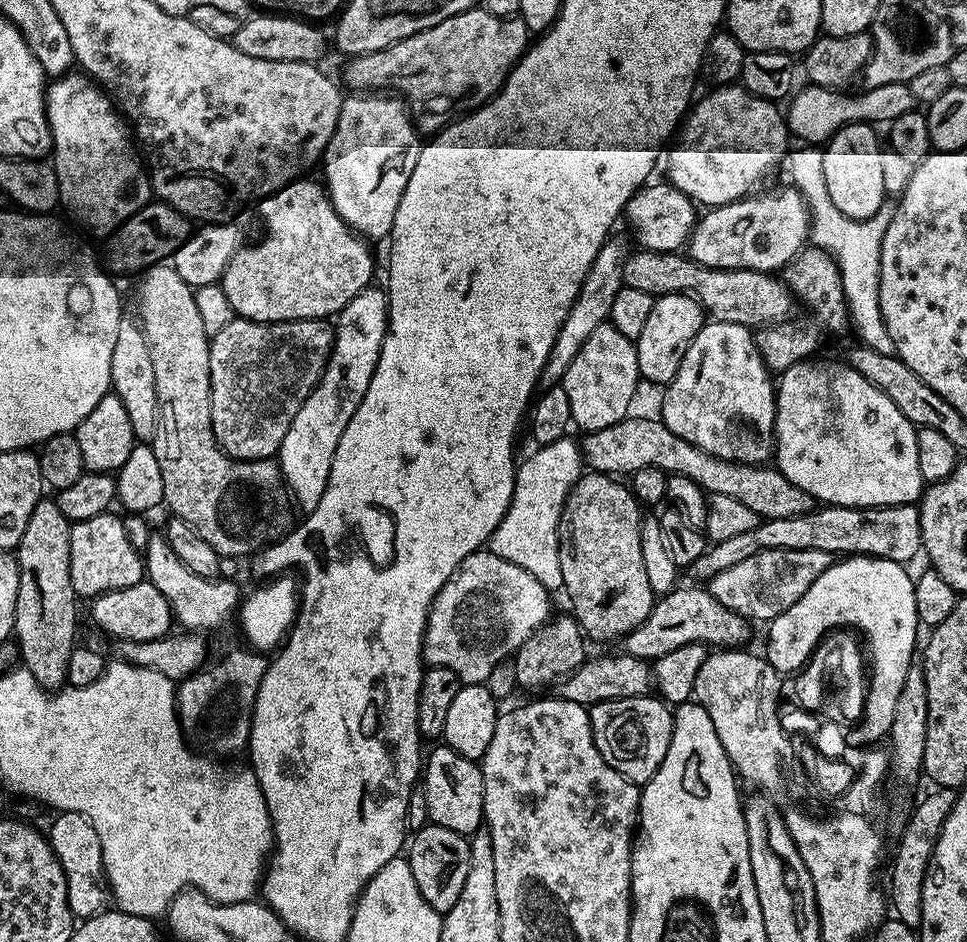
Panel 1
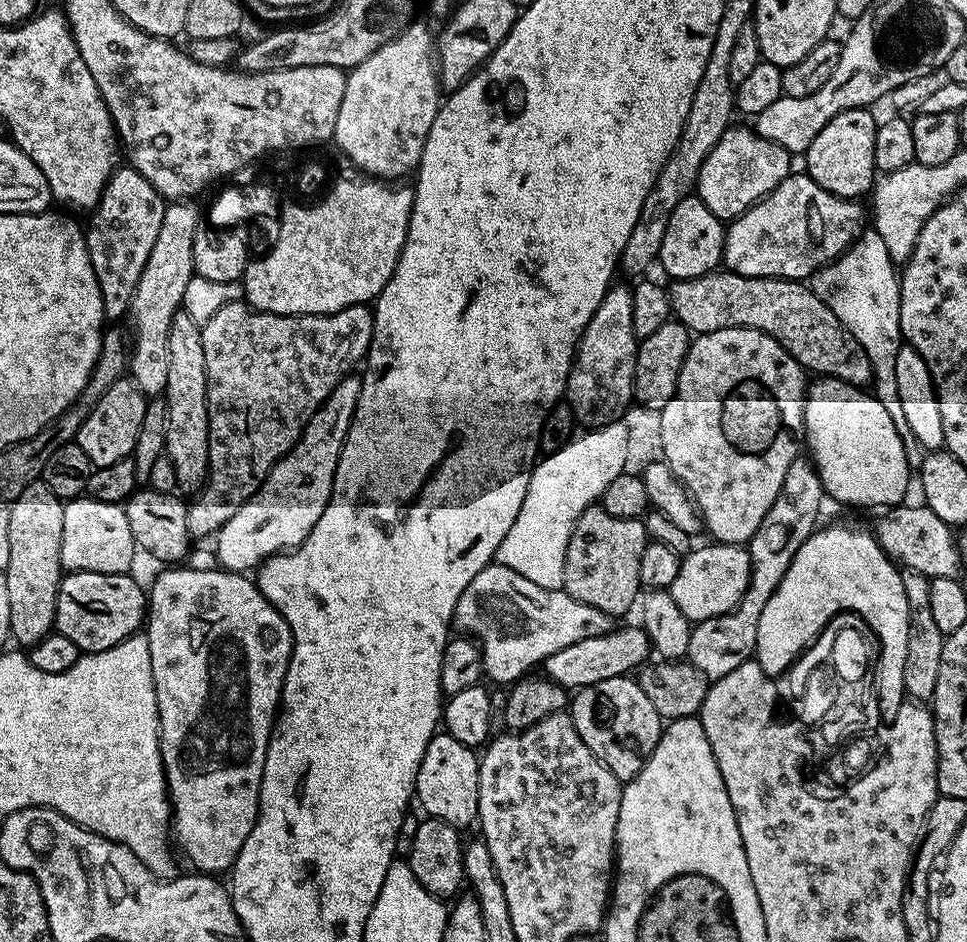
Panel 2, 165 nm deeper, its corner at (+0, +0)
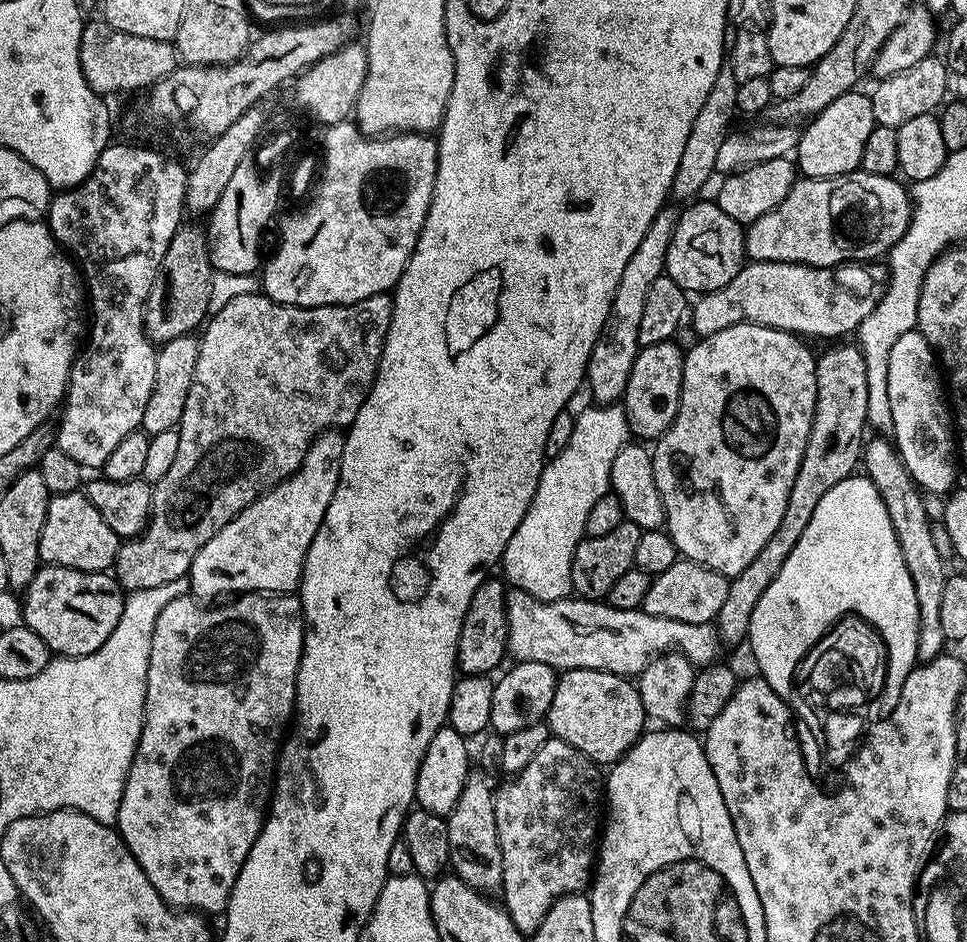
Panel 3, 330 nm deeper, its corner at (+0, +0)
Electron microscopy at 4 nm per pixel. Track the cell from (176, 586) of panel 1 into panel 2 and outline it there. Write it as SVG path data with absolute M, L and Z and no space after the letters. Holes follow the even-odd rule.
M168 566L156 576L156 581L146 592L146 635L150 646L150 666L156 687L156 705L160 719L160 743L158 751L160 762L164 766L164 778L168 795L172 801L171 835L175 847L193 864L195 871L200 874L227 873L235 864L242 850L242 842L254 830L256 819L260 813L260 787L266 762L266 750L272 737L272 729L276 727L280 711L280 695L284 689L284 679L288 663L292 657L292 631L282 618L282 614L260 592L255 579L239 572L212 568L184 568L185 566Z

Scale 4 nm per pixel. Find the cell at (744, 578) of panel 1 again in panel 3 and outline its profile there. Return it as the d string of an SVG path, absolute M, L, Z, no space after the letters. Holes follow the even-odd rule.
M678 558L674 566L670 566L670 570L655 576L650 590L646 590L642 610L651 616L661 616L678 622L706 624L715 621L722 610L722 602L726 602L729 583L729 577L718 574L713 568Z

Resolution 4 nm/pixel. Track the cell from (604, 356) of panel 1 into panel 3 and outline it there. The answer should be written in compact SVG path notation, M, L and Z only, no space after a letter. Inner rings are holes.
M671 206L661 208L654 222L650 222L650 230L646 230L642 242L638 242L638 250L634 250L630 262L626 262L622 278L618 278L618 290L612 299L610 314L588 359L586 392L588 388L597 405L615 404L624 399L626 382L630 382L630 370L634 370L634 358L641 349L638 342L638 321L642 319L642 310L646 306L646 294L654 278L665 275L666 250L670 250L670 238L674 238L679 217L680 212Z

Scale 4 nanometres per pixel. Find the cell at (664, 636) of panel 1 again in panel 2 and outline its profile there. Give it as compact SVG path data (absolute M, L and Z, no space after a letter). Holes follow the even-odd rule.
M616 626L606 634L583 636L578 642L558 650L558 654L547 656L542 662L543 675L559 684L561 688L579 690L586 686L594 686L598 682L606 682L606 678L618 678L635 673L649 659L647 656L650 656L648 635L645 634L643 627L635 627Z

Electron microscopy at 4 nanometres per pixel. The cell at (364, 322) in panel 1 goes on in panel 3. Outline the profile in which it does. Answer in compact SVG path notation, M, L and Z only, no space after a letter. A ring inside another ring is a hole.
M340 430L320 433L293 476L250 502L198 550L190 573L190 592L195 599L212 602L219 592L292 594L299 589L310 542L314 542L314 534L326 518L326 506L330 506L334 490L338 490L344 438Z

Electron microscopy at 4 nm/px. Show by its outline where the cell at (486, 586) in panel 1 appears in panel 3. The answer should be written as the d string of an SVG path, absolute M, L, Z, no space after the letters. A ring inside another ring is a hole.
M519 590L508 594L508 650L517 661L546 662L557 670L570 668L603 668L629 678L639 677L648 661L661 652L680 651L694 666L707 666L717 659L722 649L719 632L711 623L691 624L678 622L661 616L651 616L643 610L618 610L607 602L586 600L583 598L565 598L562 600L539 600Z

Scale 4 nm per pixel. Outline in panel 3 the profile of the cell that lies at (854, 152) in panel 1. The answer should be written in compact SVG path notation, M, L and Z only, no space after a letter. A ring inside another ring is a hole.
M853 90L842 94L842 98L834 98L834 102L826 106L826 110L807 121L808 129L805 127L801 131L794 153L795 163L805 177L821 180L831 176L845 176L860 168L866 138L870 138L870 130L877 126L872 97L867 91L860 91Z

